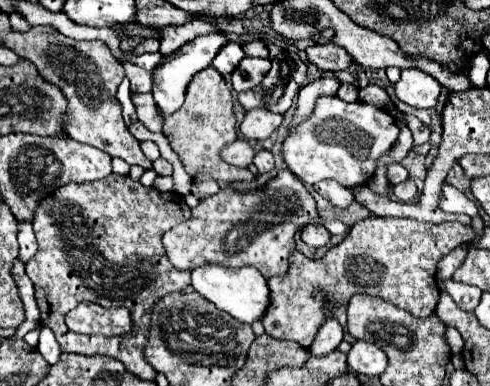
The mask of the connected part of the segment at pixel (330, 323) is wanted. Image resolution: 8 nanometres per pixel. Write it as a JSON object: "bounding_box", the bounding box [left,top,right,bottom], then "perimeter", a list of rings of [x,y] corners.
{"bounding_box":[309,310,343,356],"perimeter":[[[325,310],[325,314],[327,316],[325,316],[325,320],[323,320],[311,348],[309,348],[309,352],[313,356],[325,356],[325,354],[333,352],[335,346],[343,340],[343,328],[339,326],[339,322],[327,310]]]}

